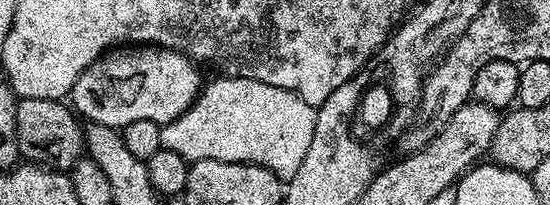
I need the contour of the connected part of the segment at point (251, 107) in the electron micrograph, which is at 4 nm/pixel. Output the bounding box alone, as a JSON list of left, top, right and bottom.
[161,76,317,180]

